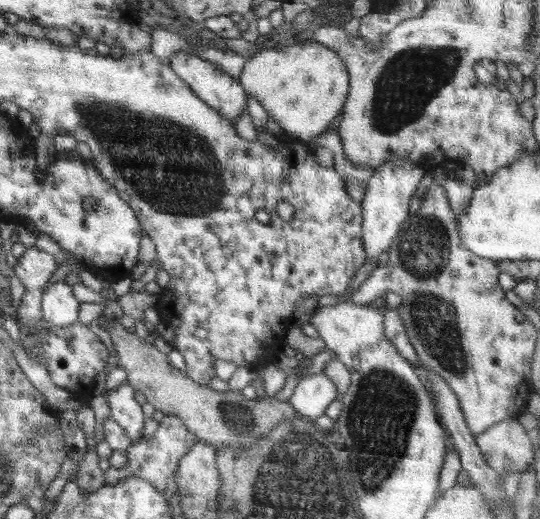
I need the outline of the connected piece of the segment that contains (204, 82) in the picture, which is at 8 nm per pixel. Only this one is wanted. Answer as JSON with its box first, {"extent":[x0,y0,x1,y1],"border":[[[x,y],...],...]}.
{"extent":[170,49,247,124],"border":[[[181,49],[173,53],[170,66],[197,95],[200,95],[209,106],[221,112],[225,118],[229,118],[232,124],[235,124],[237,117],[247,109],[247,93],[244,91],[243,84],[225,73],[215,62],[204,60]]]}

